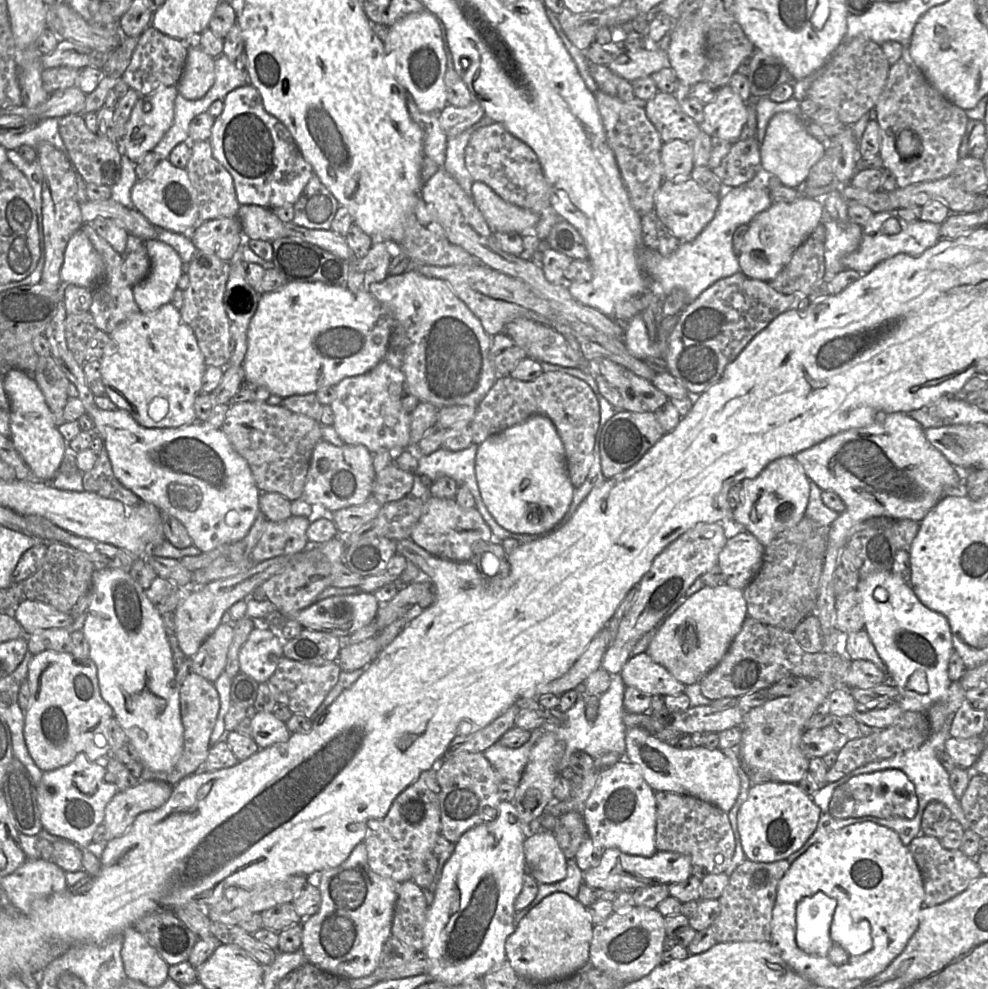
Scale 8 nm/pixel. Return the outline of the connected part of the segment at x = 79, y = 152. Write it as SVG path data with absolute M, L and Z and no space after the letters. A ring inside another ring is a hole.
M69 114L58 118L59 132L64 142L66 153L77 173L86 183L113 186L121 175L120 147L108 139L90 131L84 121L84 115Z

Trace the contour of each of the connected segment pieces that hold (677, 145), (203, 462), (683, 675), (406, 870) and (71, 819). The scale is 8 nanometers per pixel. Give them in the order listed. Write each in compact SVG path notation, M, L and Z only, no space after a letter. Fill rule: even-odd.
M682 140L663 143L660 158L664 180L675 181L690 177L695 167L692 145Z
M97 407L90 418L107 450L116 478L142 500L177 518L201 552L232 544L247 535L259 513L260 491L247 461L235 451L220 428L197 419L178 428L147 428L121 408L104 410Z
M725 583L715 587L704 586L662 620L659 631L644 653L685 686L698 683L722 660L746 617L743 590Z
M436 770L422 772L396 797L387 815L368 828L363 842L373 872L400 884L413 880L423 861L433 853L437 836L441 835L439 792Z
M78 753L72 762L51 771L43 771L37 784L37 803L43 830L68 840L82 850L83 869L95 875L100 860L87 847L92 843L96 829L103 824L105 809L118 793L115 783L105 780L106 768L91 761L85 753Z

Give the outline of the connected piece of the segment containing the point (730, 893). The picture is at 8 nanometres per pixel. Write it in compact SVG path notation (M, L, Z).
M788 859L775 862L746 860L729 876L728 885L718 899L720 913L712 928L717 943L771 942L771 921L780 880L792 863Z

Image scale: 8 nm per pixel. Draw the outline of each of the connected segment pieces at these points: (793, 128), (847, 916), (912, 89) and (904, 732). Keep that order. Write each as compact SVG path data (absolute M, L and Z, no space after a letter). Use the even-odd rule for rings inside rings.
M780 112L768 122L764 140L760 144L761 171L764 176L776 176L785 187L801 188L810 169L825 151L825 146L807 132L805 125L795 115Z
M838 904L830 926L832 944L842 946L849 957L861 956L871 946L870 924L862 919L854 922L850 911Z
M908 46L903 47L900 59L890 66L885 86L875 104L874 111L879 126L880 149L878 155L883 162L882 170L889 170L895 176L898 188L934 181L951 175L959 161L959 147L966 131L968 117L964 110L947 100L930 85L912 60ZM904 129L915 132L921 142L919 154L912 158L902 158L896 150L896 137Z
M906 709L892 724L874 729L868 736L849 740L838 752L835 764L828 767L826 781L827 783L835 782L867 763L892 758L915 749L927 740L929 734L930 724L926 713L915 709Z

